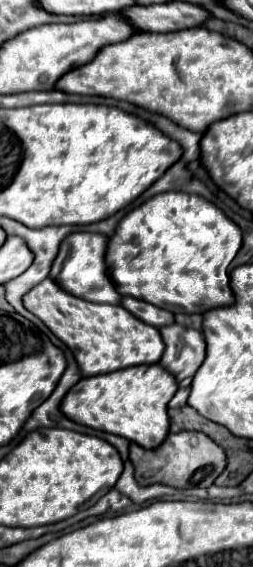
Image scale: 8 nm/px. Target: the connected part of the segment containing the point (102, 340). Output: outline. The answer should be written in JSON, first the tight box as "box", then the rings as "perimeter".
{"box":[22,278,162,376],"perimeter":[[[46,278],[22,298],[24,308],[38,316],[44,326],[60,338],[72,352],[82,376],[98,376],[140,364],[156,364],[162,358],[162,336],[158,328],[134,318],[126,308],[112,304],[94,304],[64,292]]]}

